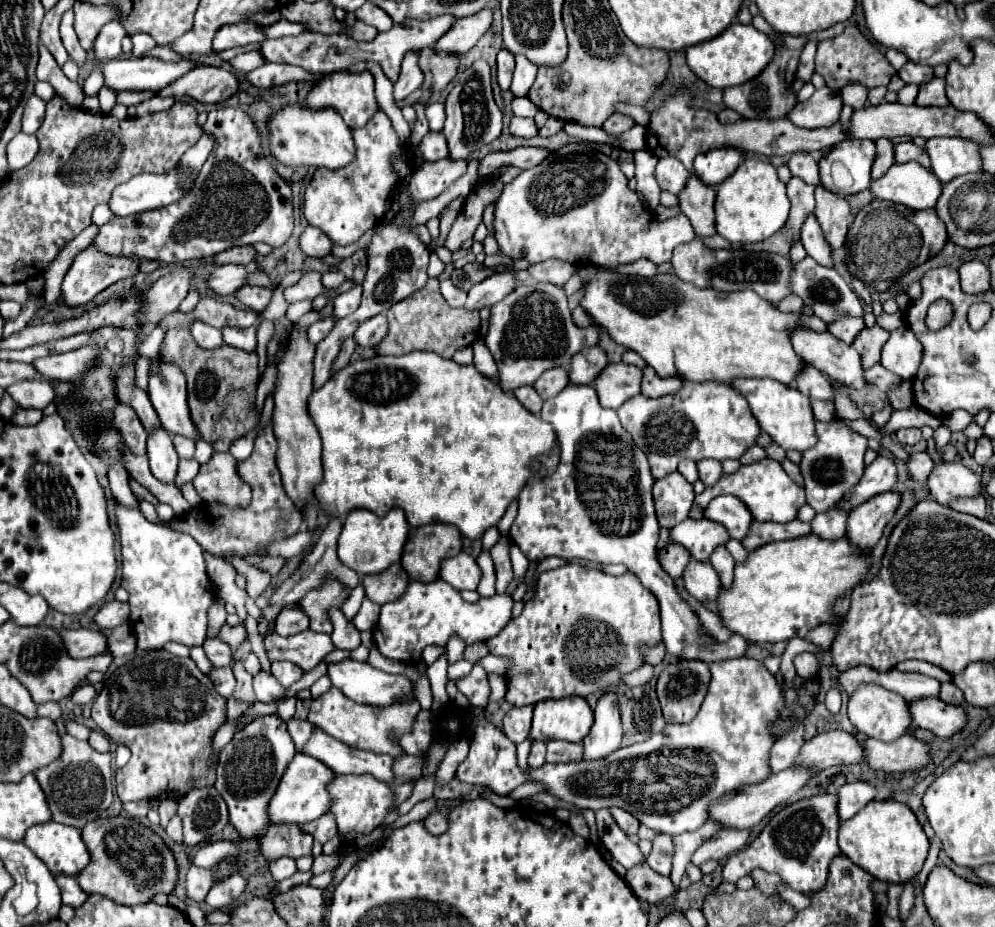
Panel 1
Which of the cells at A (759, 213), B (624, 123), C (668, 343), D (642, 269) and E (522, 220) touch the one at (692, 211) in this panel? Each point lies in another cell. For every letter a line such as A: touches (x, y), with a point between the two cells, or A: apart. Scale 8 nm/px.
A: touches (714, 210)
B: apart
C: apart
D: apart
E: touches (690, 222)

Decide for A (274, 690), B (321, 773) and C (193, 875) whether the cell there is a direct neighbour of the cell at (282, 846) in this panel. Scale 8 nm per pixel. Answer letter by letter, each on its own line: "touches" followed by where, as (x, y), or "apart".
A: apart
B: touches (286, 822)
C: apart

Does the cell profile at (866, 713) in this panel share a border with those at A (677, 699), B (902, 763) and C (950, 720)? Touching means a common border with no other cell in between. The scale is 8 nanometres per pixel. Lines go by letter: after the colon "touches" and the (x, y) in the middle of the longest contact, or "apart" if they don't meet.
A: apart
B: touches (885, 741)
C: touches (911, 715)

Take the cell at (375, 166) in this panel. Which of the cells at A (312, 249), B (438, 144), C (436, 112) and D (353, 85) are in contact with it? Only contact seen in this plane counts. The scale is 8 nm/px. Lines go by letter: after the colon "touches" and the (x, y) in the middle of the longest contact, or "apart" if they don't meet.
A: touches (322, 231)
B: apart
C: apart
D: touches (367, 122)

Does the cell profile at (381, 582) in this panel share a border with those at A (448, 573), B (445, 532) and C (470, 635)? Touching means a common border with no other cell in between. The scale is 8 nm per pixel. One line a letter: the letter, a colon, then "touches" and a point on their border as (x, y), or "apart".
A: apart
B: touches (405, 570)
C: touches (399, 596)

